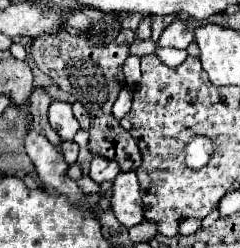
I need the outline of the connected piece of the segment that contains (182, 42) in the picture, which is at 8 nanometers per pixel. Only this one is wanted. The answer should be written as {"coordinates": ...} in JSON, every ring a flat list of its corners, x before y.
{"coordinates":[[173,20,161,34,159,38,159,46,169,46,169,48,179,48,185,50,189,44,193,42,193,32,187,28,187,24,183,20]]}

